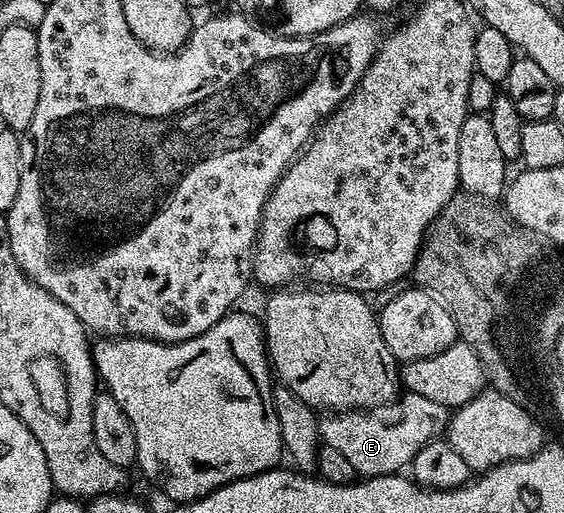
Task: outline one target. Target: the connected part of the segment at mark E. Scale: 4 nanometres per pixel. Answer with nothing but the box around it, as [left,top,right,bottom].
[319,391,450,477]

